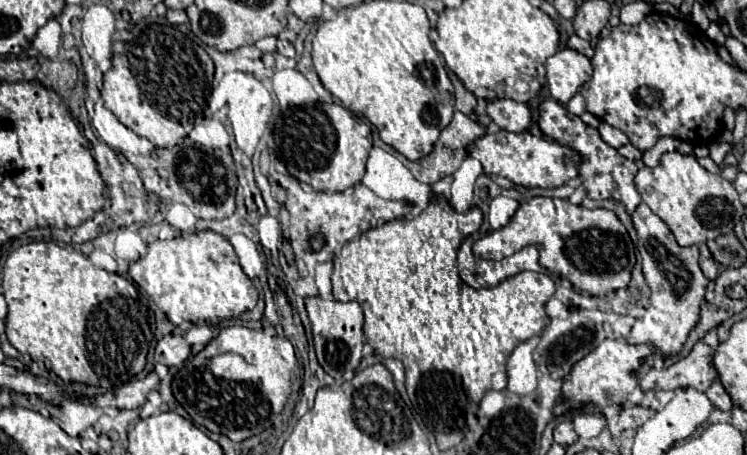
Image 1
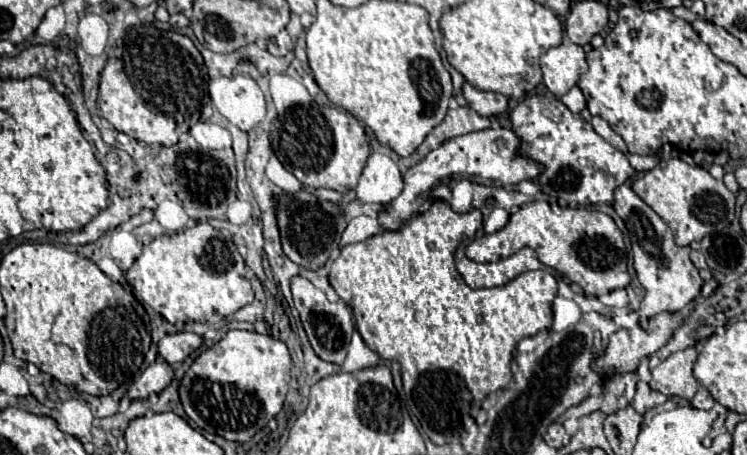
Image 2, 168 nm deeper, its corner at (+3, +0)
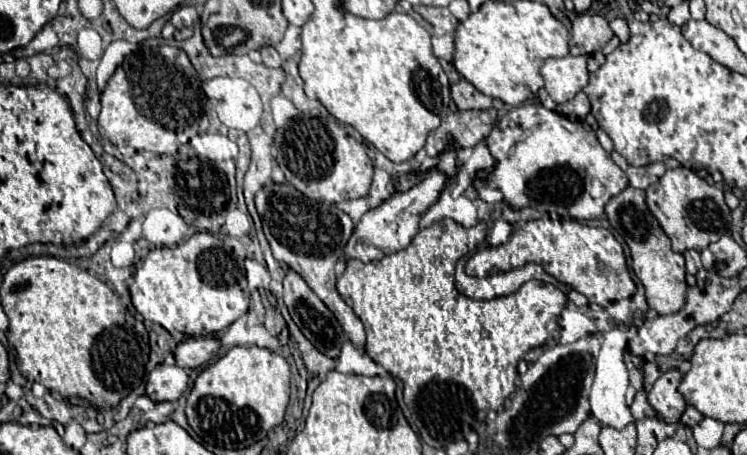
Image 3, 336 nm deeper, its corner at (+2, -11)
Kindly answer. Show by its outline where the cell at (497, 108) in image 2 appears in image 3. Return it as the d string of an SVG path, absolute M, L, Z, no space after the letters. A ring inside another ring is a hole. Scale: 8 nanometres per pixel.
M460 79L458 83L450 85L450 95L458 109L486 109L492 105L492 99L486 97L484 93L480 93L466 79Z

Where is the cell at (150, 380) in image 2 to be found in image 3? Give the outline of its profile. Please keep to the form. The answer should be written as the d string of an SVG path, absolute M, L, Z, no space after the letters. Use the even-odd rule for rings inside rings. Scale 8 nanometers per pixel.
M158 365L152 369L146 395L152 401L176 401L188 387L188 373L178 365Z

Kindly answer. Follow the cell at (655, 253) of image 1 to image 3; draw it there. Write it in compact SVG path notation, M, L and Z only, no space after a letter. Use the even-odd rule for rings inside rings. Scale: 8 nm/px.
M626 187L622 193L614 195L606 203L606 217L610 225L624 235L624 241L630 247L632 253L632 269L636 277L646 287L646 299L650 309L658 311L660 315L668 315L682 309L682 303L686 303L686 269L684 269L684 257L680 253L674 253L670 247L670 239L654 219L654 215L646 207L646 193L642 189Z

